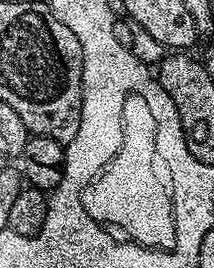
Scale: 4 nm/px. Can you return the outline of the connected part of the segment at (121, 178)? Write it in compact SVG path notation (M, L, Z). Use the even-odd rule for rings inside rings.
M133 92L122 106L122 146L118 154L91 180L81 194L90 218L109 229L122 228L131 241L157 251L171 251L177 242L174 200L156 173L158 164L158 121L142 94Z

